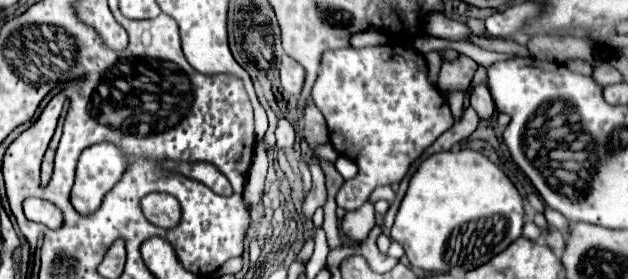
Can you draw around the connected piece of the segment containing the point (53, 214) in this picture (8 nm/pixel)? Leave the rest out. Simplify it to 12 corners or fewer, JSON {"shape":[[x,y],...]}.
{"shape":[[24,200],[28,220],[52,230],[62,226],[62,212],[48,200]]}

